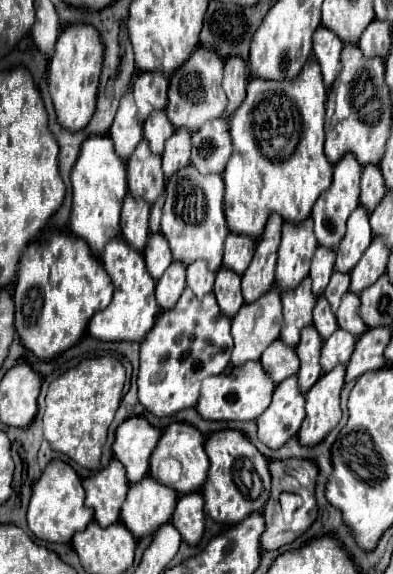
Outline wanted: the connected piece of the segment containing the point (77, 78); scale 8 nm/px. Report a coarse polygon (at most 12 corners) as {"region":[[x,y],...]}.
{"region":[[91,24],[61,30],[49,62],[57,120],[93,116],[103,44]]}

